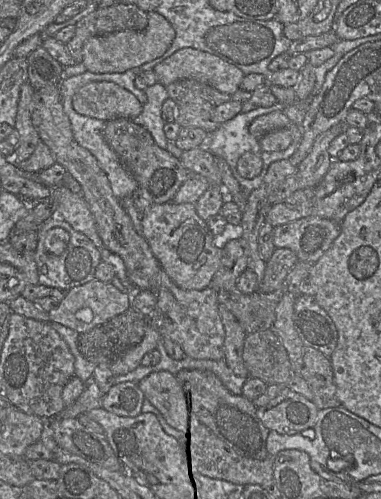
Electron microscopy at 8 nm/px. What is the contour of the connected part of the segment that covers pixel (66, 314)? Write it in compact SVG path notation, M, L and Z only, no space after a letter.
M94 278L68 290L65 298L48 314L50 322L57 322L78 333L86 333L129 309L131 298L132 294L120 291L111 282L102 282Z

